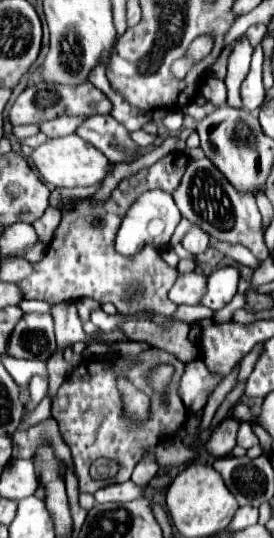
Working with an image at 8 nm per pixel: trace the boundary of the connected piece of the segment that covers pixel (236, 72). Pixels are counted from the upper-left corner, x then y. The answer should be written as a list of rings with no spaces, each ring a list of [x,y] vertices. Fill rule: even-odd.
[[[242,36],[228,58],[227,74],[224,80],[227,88],[227,104],[234,108],[242,107],[240,87],[250,70],[250,56],[252,56],[252,44],[248,42],[248,36]]]

